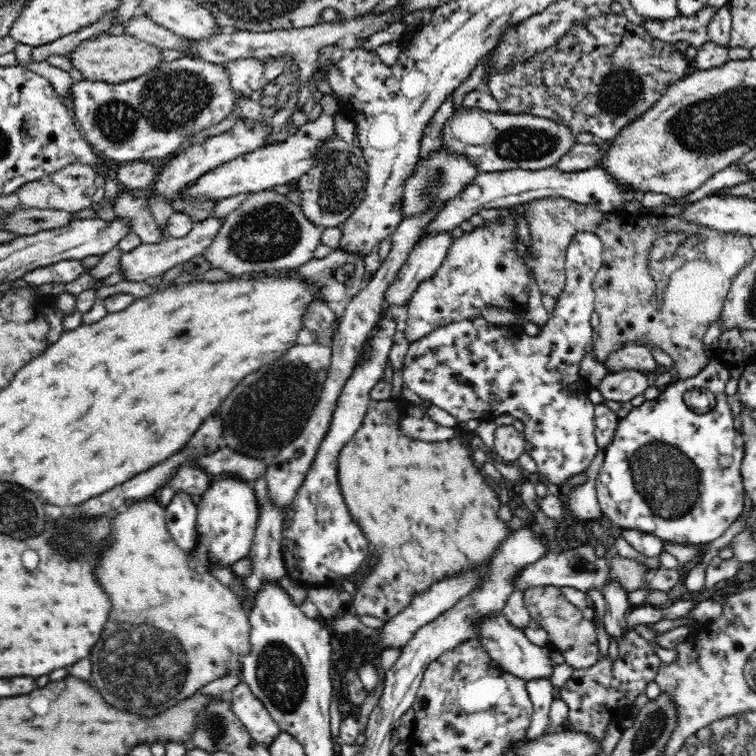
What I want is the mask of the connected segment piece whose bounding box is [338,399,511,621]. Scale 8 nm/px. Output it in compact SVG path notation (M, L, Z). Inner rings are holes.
M371 400L362 427L339 454L338 482L345 503L354 522L362 529L370 547L378 550L380 558L376 570L364 579L352 595L348 609L358 616L370 615L388 621L434 583L470 571L486 570L491 558L511 532L507 523L498 517L501 506L499 494L481 468L473 462L460 436L452 441L440 442L402 438L397 424L408 408L398 400Z

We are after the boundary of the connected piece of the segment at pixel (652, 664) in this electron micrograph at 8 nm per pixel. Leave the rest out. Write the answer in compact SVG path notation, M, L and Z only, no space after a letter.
M636 631L628 632L618 647L618 658L614 662L607 657L591 668L576 669L562 687L560 698L569 707L566 728L591 734L594 738L604 738L606 726L617 720L617 708L633 706L636 697L645 692L646 684L656 679L661 664L652 644Z

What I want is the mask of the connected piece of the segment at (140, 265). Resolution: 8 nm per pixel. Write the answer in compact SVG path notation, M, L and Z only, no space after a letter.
M209 218L204 221L198 221L194 224L192 231L188 232L188 235L182 236L182 238L172 238L169 236L160 244L141 243L134 249L123 252L119 262L119 272L122 275L122 281L145 282L147 278L163 275L164 272L170 270L176 264L183 264L196 255L202 255L202 250L206 246L210 246L212 238L218 235L222 224L222 219L215 220L214 218Z

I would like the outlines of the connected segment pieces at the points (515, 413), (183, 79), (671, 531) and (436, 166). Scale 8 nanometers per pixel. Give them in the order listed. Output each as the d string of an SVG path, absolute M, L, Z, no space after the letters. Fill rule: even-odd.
M582 232L577 233L572 237L567 251L565 252L566 288L564 288L564 292L560 294L560 298L557 300L555 312L543 326L543 329L538 333L538 335L528 335L519 326L494 324L482 316L476 316L468 320L460 320L458 322L451 322L446 326L433 330L431 333L424 336L424 338L410 343L406 358L403 362L403 367L401 368L403 384L408 389L415 392L423 401L428 401L431 405L448 411L448 414L457 418L457 422L468 422L469 420L479 420L480 422L488 420L494 421L497 416L502 416L502 414L510 415L514 418L514 420L522 422L525 434L524 452L529 454L536 464L535 478L546 483L552 488L552 490L557 490L559 492L569 487L568 481L570 478L586 471L591 465L591 462L594 460L594 457L600 451L600 448L597 445L597 440L595 439L595 404L592 404L590 397L588 397L591 387L580 374L580 362L582 360L582 356L584 356L584 352L593 352L595 334L594 328L590 326L590 322L588 320L590 320L590 316L592 316L592 312L594 312L595 295L592 280L595 272L601 266L603 256L602 252L603 244L598 236L588 232Z
M180 56L172 62L162 61L154 70L120 84L94 82L83 78L72 84L66 102L80 131L94 150L115 165L121 165L174 155L185 138L222 122L233 112L232 88L229 71L222 65L206 62L204 59Z
M710 359L709 363L696 374L696 376L668 384L661 389L658 398L645 401L639 407L633 407L623 419L619 420L612 442L604 449L605 459L600 467L598 476L596 476L596 496L598 503L600 503L603 514L608 517L608 520L610 520L614 526L617 526L620 529L640 530L642 533L650 533L662 540L670 540L672 543L683 545L688 542L691 546L705 547L706 543L710 544L713 540L716 540L716 538L720 538L720 536L728 530L728 526L742 514L744 504L746 504L746 494L743 487L742 475L740 475L740 464L744 454L744 440L742 434L739 434L738 430L735 428L733 421L734 415L726 401L727 395L724 390L726 390L726 383L728 380L728 368L719 360ZM694 388L706 388L714 394L716 404L712 410L706 413L698 413L686 405L682 396L684 396L686 391Z
M442 149L436 151L430 160L418 162L412 178L408 178L404 186L403 210L404 217L407 215L418 215L426 210L430 204L453 200L464 188L472 183L479 171L476 166L458 154L447 154Z

